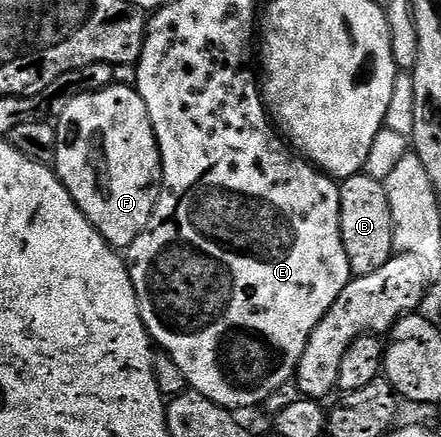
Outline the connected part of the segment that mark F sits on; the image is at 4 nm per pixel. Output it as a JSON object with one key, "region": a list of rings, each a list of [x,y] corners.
{"region":[[[113,83],[102,91],[94,91],[86,95],[78,95],[78,99],[70,99],[70,104],[66,106],[66,111],[62,111],[62,115],[55,122],[55,126],[56,160],[54,162],[54,172],[56,176],[60,178],[60,182],[64,184],[66,191],[82,211],[82,215],[86,215],[86,219],[102,235],[102,239],[106,239],[106,243],[111,245],[113,250],[128,250],[134,243],[134,239],[138,239],[138,235],[142,235],[142,231],[146,231],[146,227],[154,215],[156,200],[160,197],[160,188],[164,182],[164,164],[160,161],[160,148],[156,142],[154,127],[150,123],[150,115],[146,111],[146,103],[142,103],[140,94],[136,92],[131,84],[119,85],[119,83]]]}

